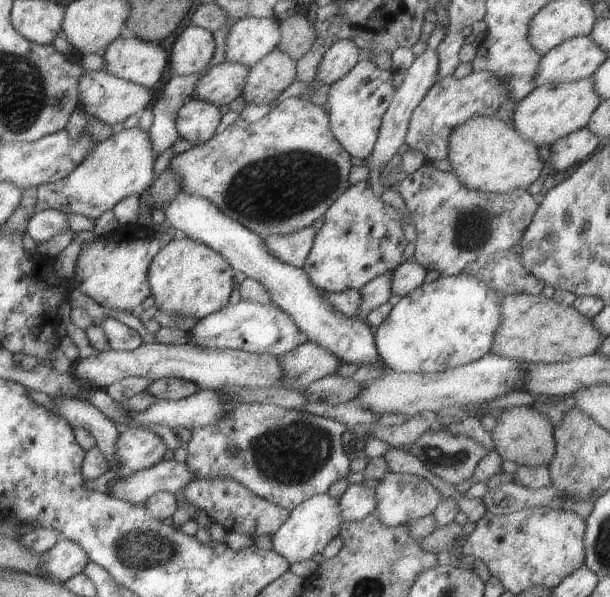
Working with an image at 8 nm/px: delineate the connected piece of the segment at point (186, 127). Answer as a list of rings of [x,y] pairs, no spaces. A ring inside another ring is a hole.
[[[193,97],[181,107],[176,119],[180,138],[199,146],[216,135],[222,114],[219,106]]]

